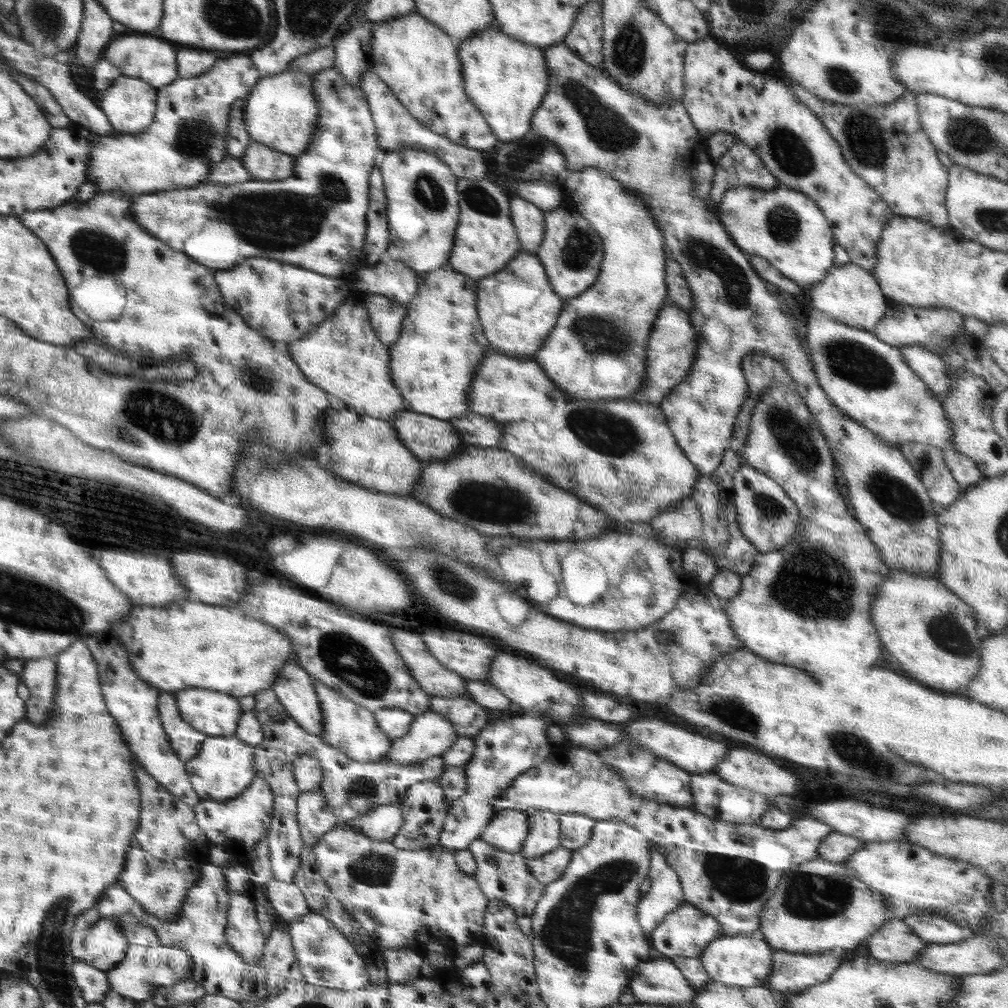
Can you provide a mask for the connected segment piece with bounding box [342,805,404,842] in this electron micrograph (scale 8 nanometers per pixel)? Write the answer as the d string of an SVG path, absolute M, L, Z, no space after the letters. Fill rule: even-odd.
M400 805L378 806L373 812L353 822L344 822L342 827L362 832L371 840L391 841L402 828L404 814Z

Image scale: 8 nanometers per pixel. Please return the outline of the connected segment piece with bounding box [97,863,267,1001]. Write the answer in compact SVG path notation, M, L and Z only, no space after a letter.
M206 863L202 867L198 884L186 892L183 912L172 923L164 923L156 919L156 916L145 912L138 900L134 900L120 884L104 890L97 902L97 912L101 918L110 915L133 915L134 919L140 919L142 923L149 924L156 931L162 945L178 946L184 952L188 952L190 979L200 984L208 994L223 994L237 1001L264 999L267 994L262 960L256 965L248 965L242 959L242 955L232 950L226 942L224 929L229 900L230 894L226 888L222 867Z

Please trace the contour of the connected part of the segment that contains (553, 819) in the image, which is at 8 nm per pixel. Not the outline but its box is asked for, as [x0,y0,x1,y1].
[519,811,560,858]

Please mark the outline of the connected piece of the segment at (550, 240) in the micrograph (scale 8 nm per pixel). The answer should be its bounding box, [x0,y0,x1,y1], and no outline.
[535,203,604,301]

